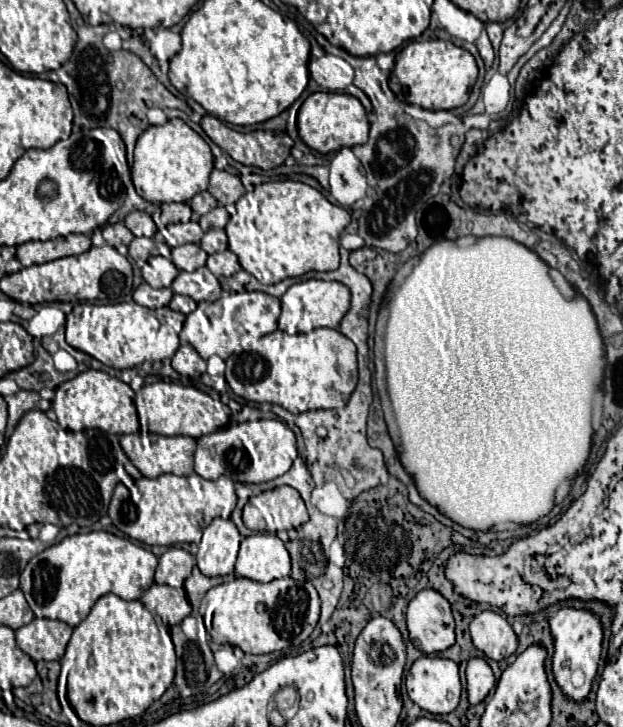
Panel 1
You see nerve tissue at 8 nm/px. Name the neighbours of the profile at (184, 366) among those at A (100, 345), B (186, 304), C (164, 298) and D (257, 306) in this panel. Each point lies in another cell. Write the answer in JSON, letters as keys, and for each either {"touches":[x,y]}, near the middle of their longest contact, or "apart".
{"A":{"touches":[175,351]},"B":"apart","C":"apart","D":{"touches":[195,349]}}

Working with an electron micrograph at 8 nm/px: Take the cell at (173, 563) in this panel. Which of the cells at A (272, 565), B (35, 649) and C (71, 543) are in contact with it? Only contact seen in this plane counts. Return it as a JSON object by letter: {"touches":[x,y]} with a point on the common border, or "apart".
{"A":"apart","B":"apart","C":{"touches":[155,570]}}

